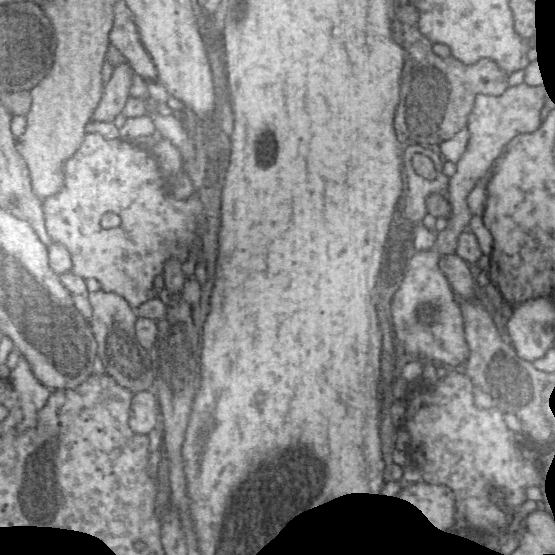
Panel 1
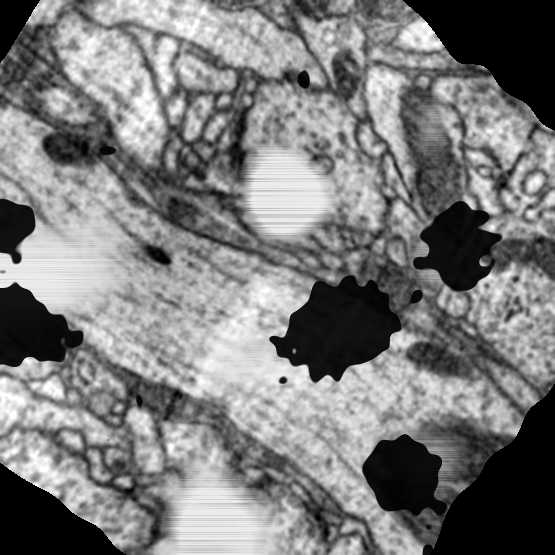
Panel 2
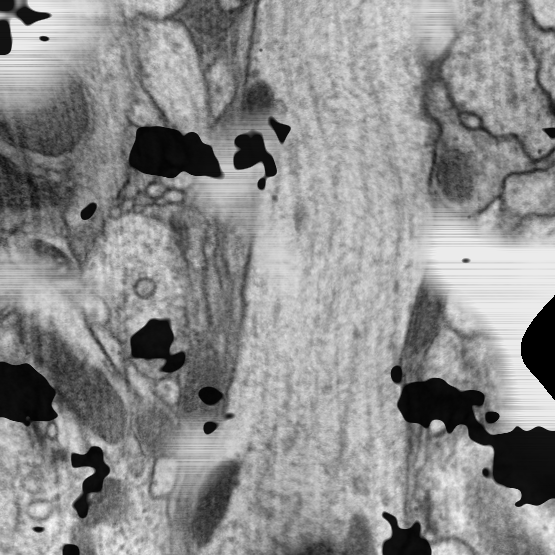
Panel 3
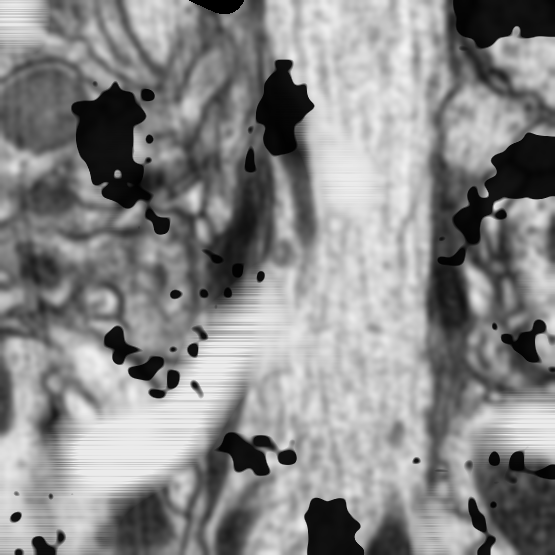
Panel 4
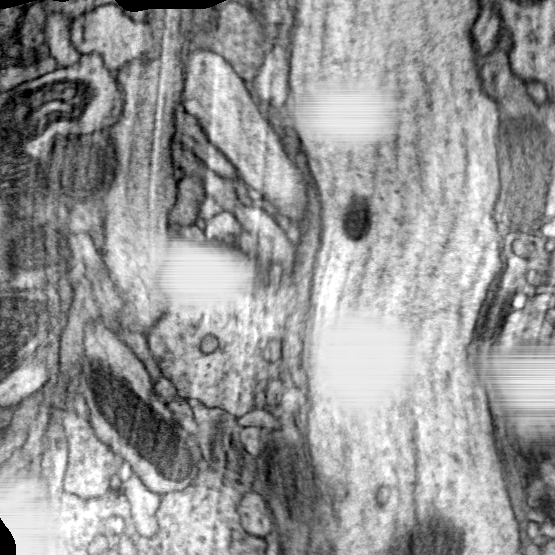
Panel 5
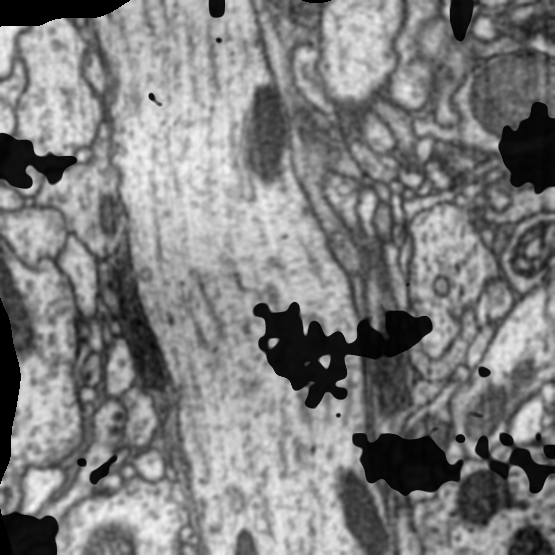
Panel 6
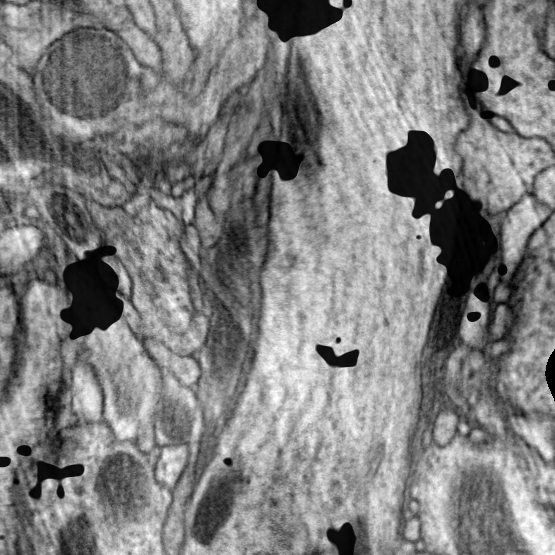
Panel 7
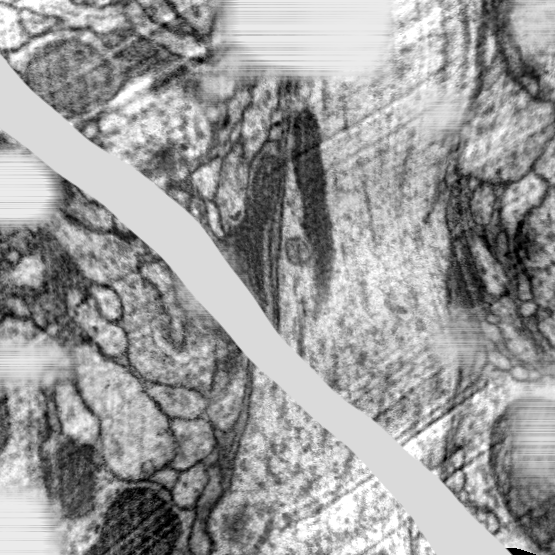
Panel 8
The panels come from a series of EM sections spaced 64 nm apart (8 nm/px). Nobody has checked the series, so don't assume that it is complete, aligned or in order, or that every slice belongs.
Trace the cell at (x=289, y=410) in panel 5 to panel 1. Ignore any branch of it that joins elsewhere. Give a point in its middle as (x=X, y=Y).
(x=192, y=294)

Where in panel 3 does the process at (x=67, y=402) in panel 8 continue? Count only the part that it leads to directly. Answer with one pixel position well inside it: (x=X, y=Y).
(x=70, y=440)

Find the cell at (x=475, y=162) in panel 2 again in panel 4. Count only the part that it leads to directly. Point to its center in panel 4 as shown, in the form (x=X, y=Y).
(x=54, y=383)

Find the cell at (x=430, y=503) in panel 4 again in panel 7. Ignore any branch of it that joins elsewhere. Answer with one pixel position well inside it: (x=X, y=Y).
(x=406, y=548)

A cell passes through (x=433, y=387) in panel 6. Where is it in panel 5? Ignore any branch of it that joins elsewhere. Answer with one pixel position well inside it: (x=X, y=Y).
(x=254, y=438)

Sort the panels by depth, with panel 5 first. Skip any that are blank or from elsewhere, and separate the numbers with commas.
5, 1, 2, 3, 6, 7, 4, 8

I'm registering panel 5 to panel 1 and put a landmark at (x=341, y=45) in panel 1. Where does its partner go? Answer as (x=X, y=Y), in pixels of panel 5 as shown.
(x=430, y=119)

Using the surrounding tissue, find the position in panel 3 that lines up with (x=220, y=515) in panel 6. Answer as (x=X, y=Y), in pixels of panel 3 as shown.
(x=383, y=490)

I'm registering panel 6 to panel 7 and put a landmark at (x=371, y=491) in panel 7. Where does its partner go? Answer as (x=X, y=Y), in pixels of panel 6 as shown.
(x=232, y=508)

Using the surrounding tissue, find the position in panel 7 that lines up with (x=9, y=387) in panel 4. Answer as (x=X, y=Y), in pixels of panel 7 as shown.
(x=24, y=349)

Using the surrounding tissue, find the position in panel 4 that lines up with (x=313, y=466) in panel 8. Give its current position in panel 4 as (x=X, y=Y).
(x=311, y=455)

